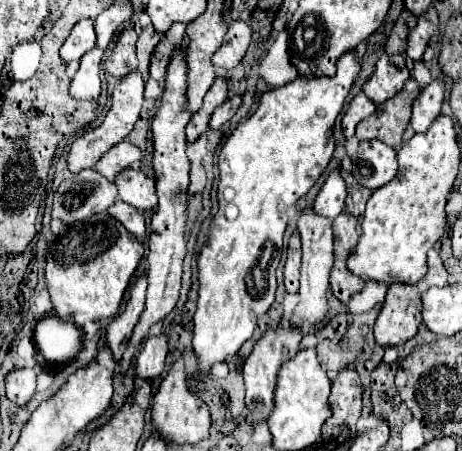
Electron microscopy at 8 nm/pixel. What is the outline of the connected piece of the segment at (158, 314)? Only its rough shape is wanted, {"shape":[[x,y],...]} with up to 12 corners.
{"shape":[[185,42],[153,116],[159,204],[149,222],[147,304],[121,362],[179,300],[185,258]]}

